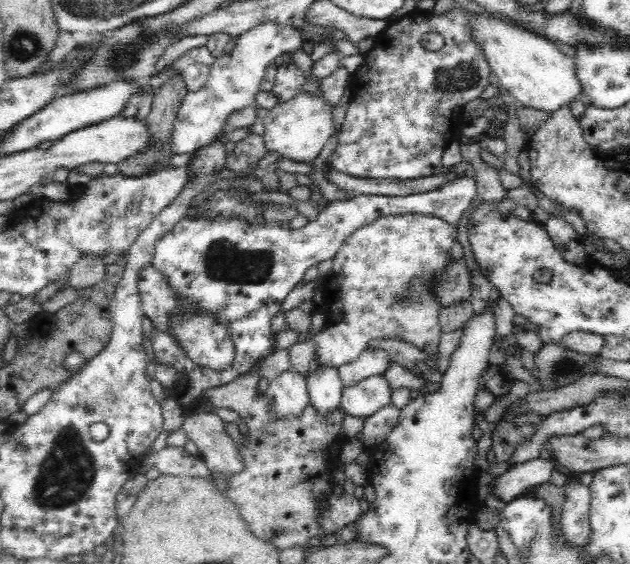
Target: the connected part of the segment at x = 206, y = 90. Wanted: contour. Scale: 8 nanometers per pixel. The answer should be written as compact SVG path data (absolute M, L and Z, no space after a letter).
M263 21L251 31L239 35L235 49L213 62L205 85L197 93L186 93L173 127L171 150L175 154L185 155L209 144L230 115L253 105L254 95L259 90L268 63L279 62L282 57L291 55L292 51L300 47L301 38L297 28L270 21Z

